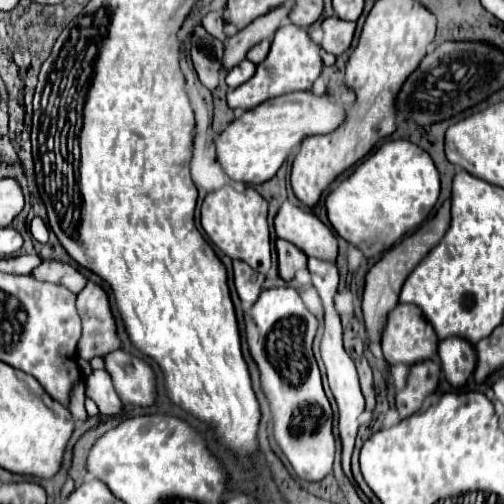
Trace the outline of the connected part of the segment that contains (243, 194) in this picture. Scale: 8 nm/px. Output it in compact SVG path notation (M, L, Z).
M234 182L210 192L202 204L202 228L206 236L232 260L242 260L250 268L266 274L272 266L270 232L268 232L268 204L250 186L238 186Z

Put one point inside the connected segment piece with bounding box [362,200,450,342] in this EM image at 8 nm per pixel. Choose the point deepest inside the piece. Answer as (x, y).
(383, 282)

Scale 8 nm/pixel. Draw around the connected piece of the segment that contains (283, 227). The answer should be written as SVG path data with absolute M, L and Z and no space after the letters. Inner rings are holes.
M284 202L274 218L274 230L278 238L284 238L298 246L306 256L320 260L336 260L338 242L332 230L320 222L320 218L308 210Z

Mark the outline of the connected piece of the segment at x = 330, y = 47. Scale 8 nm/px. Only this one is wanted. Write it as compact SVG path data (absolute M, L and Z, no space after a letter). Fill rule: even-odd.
M332 16L322 22L322 30L324 30L324 38L322 38L320 46L330 54L340 56L344 50L350 48L356 24L344 22L344 20L338 20L336 16Z

